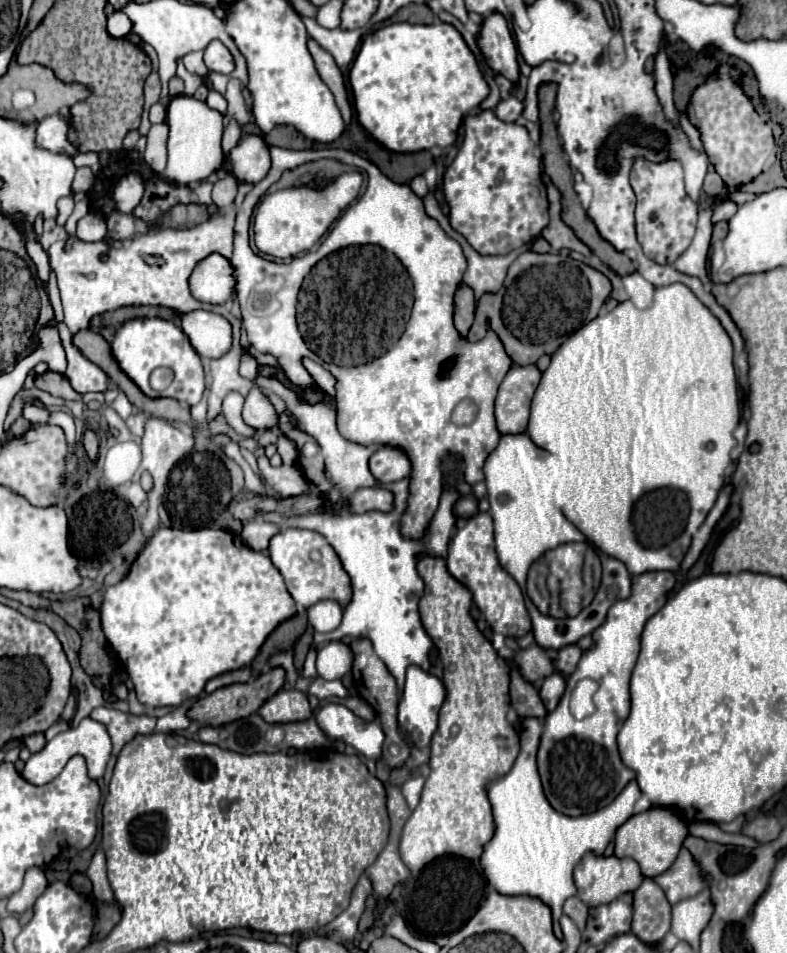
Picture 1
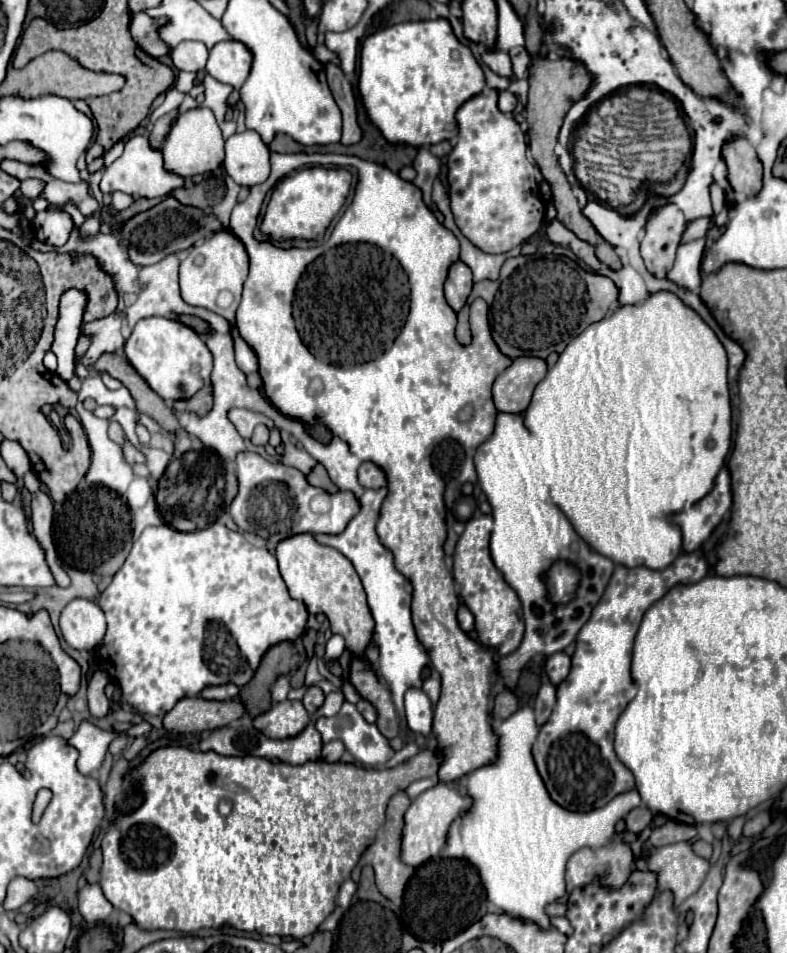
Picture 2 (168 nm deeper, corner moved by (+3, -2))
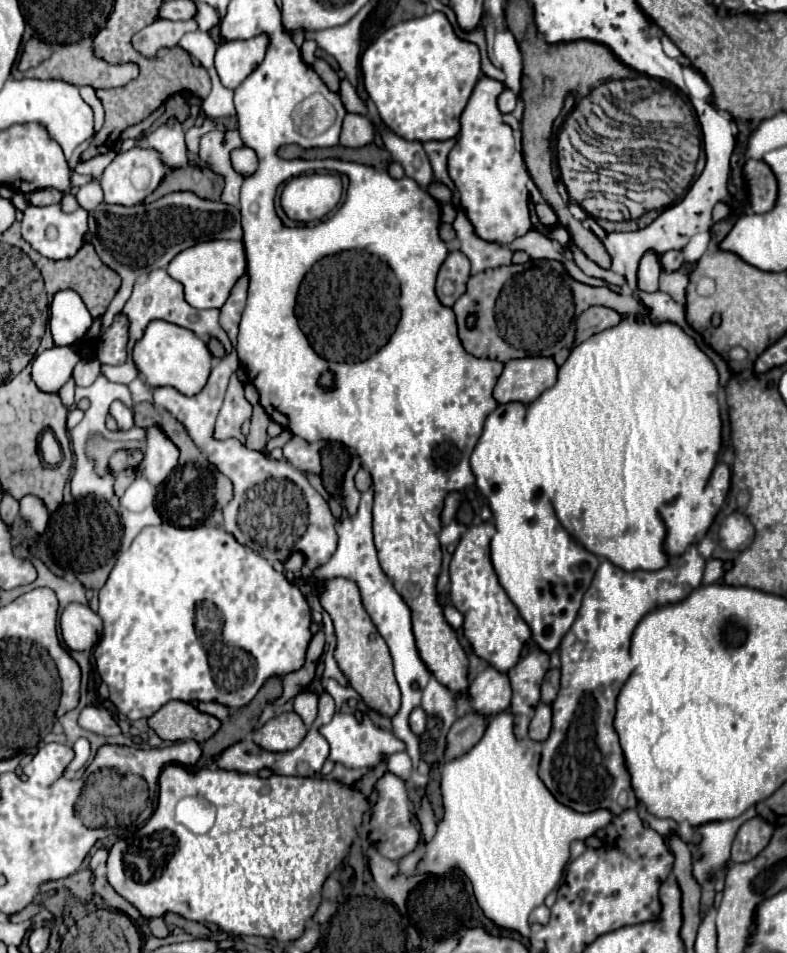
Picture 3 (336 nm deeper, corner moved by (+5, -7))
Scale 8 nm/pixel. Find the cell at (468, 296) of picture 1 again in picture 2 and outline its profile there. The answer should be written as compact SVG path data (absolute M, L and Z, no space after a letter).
M455 261L449 267L447 279L445 279L445 299L447 303L459 311L465 305L465 299L469 297L473 287L471 281L471 269L467 265L463 265L463 261Z

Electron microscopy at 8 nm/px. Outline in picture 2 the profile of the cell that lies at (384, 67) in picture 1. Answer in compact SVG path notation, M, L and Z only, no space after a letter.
M447 19L429 21L407 21L391 25L383 31L369 35L361 45L361 73L359 91L367 109L369 119L381 129L387 141L401 141L409 145L435 145L441 141L455 139L459 129L455 121L455 111L471 97L479 95L485 87L485 75L471 49L453 35Z

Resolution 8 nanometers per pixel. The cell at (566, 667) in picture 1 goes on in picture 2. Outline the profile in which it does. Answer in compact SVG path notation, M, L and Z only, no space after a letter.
M555 653L555 655L547 657L545 673L553 685L559 685L567 677L569 669L571 669L571 659L565 653Z

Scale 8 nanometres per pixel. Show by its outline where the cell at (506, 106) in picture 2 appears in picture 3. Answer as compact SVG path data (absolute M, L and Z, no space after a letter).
M505 88L505 90L499 94L497 104L499 104L499 110L501 110L503 114L513 112L513 108L515 108L515 104L517 104L517 96L515 96L509 88Z

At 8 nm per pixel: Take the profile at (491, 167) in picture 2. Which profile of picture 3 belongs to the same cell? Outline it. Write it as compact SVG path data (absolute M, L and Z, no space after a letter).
M481 76L463 114L461 132L455 146L449 152L449 176L455 182L467 220L475 234L485 242L511 244L515 238L525 236L531 230L529 192L525 188L529 172L523 156L515 148L511 126L503 120L497 108L497 96L503 92L503 84Z

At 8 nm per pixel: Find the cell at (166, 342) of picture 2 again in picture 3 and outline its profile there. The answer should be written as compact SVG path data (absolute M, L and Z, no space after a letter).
M151 320L147 324L143 336L133 346L133 362L151 390L171 386L185 396L195 396L205 386L211 370L211 354L207 344L191 330L165 320Z

